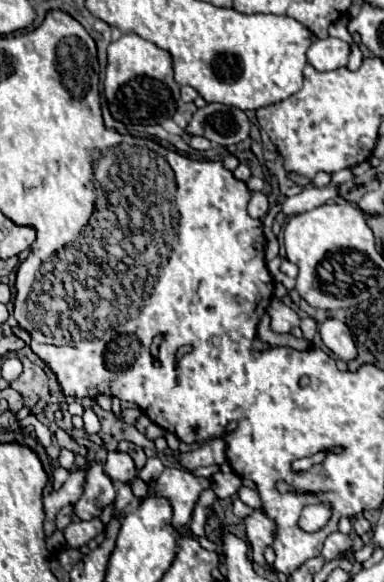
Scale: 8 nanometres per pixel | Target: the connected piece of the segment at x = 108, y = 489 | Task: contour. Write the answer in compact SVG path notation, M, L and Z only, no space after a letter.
M93 461L83 485L83 495L73 507L73 513L79 519L93 519L101 515L101 509L115 501L115 487L107 473L103 471L103 465Z

